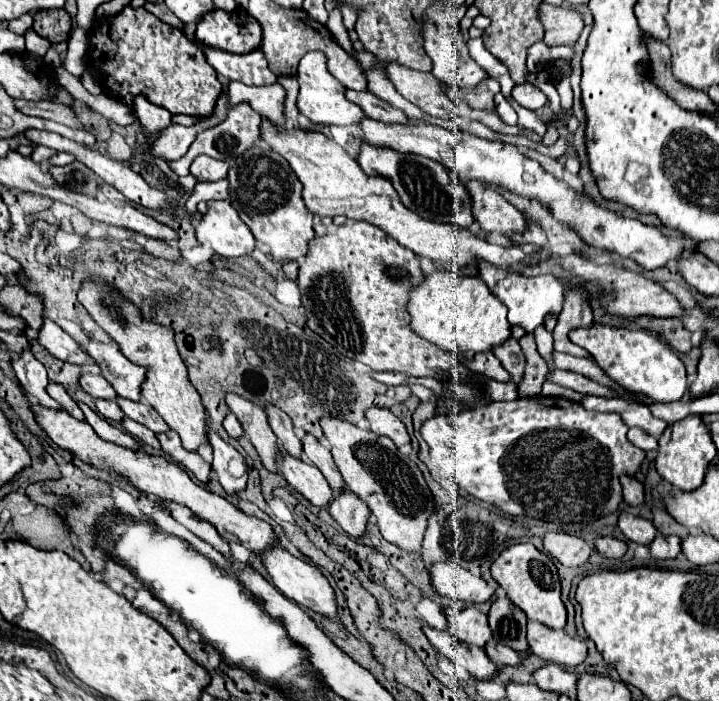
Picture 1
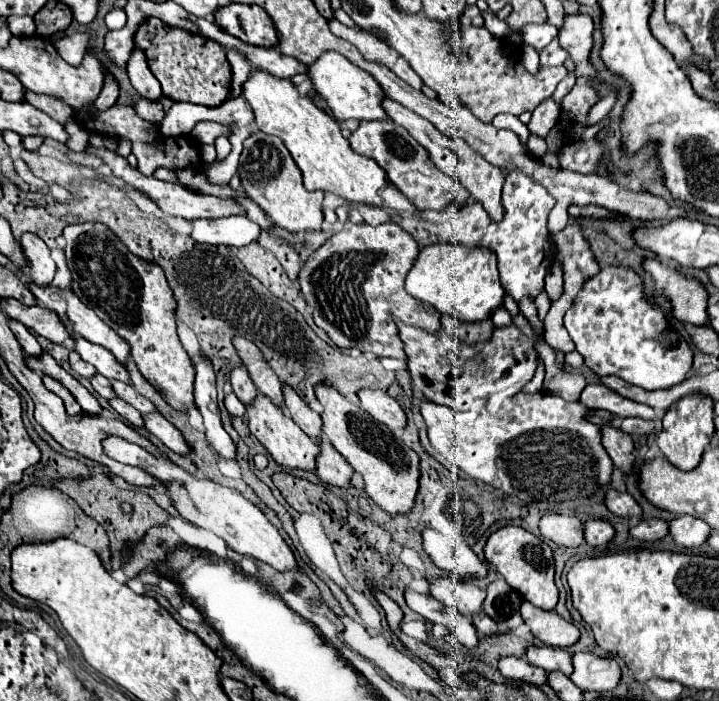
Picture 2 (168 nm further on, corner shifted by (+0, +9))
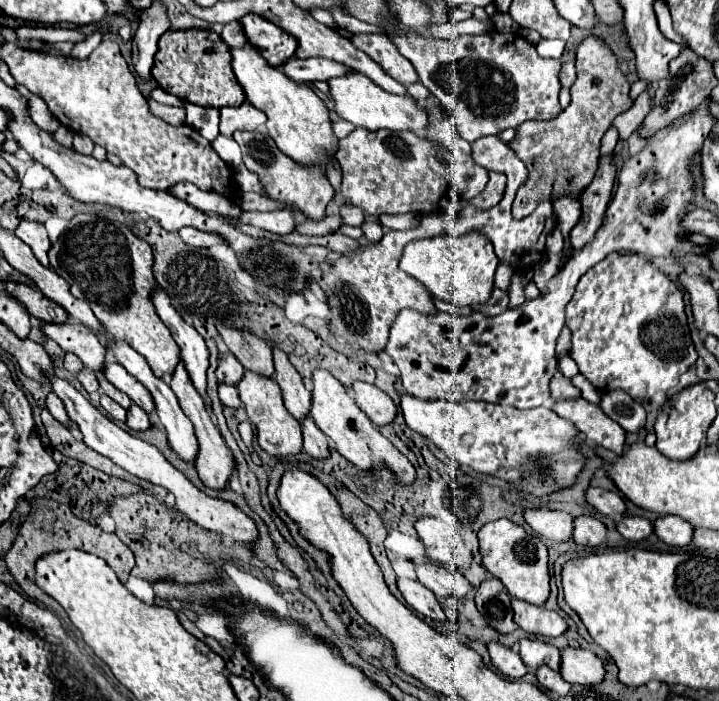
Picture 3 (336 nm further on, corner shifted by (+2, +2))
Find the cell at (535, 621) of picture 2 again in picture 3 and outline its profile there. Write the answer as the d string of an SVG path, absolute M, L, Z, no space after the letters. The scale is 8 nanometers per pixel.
M515 598L511 606L515 612L515 622L527 634L543 636L543 638L557 638L563 632L567 632L567 622L557 612L551 612L543 606L533 606Z

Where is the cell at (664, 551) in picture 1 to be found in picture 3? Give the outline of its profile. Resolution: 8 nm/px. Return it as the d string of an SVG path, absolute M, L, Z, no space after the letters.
M623 516L617 522L619 534L629 542L641 542L653 534L653 524L639 516Z

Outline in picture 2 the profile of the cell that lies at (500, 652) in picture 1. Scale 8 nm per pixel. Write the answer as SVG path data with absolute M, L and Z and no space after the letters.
M481 611L479 615L473 615L473 617L471 617L471 621L473 621L473 625L475 625L475 629L477 629L479 637L499 633L499 631L497 631L497 623L495 623L487 613L483 613L483 611Z

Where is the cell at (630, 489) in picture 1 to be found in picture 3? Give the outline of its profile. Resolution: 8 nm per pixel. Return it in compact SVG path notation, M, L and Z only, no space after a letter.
M577 398L553 402L551 408L561 418L573 422L585 434L587 442L595 442L615 454L625 452L625 430L621 430L621 426L617 426L617 422L613 422L599 406Z

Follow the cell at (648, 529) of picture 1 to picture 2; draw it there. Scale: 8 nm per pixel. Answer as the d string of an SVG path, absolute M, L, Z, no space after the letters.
M609 487L605 493L605 505L611 513L619 517L629 517L629 519L641 517L641 507L637 505L637 501L629 493L615 491L613 487Z

